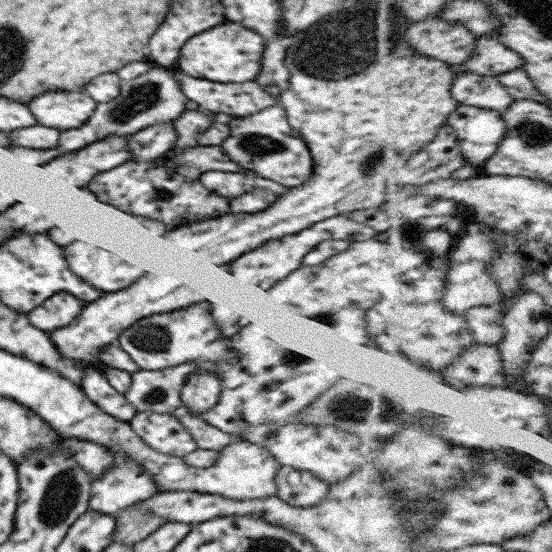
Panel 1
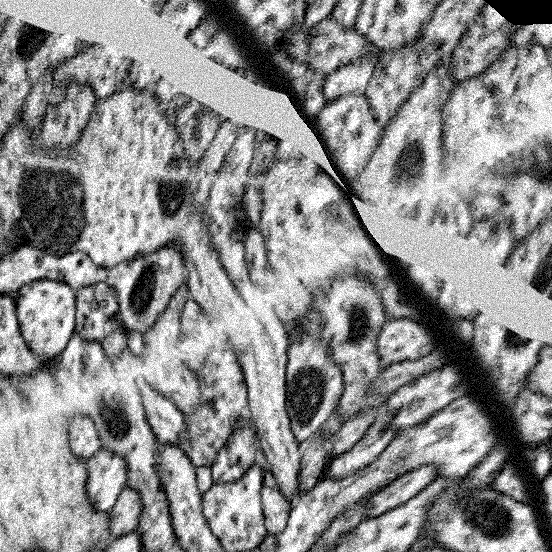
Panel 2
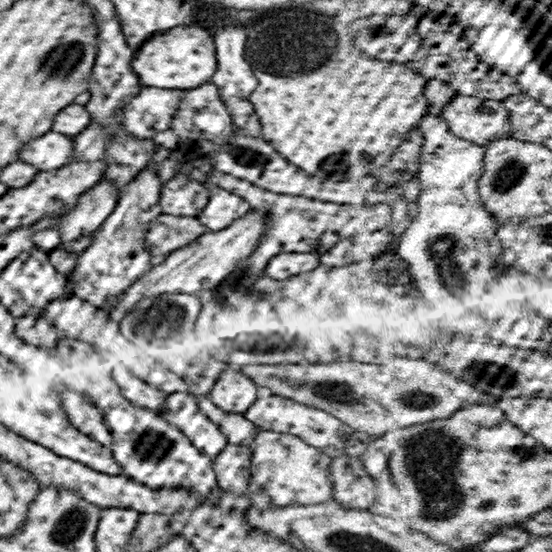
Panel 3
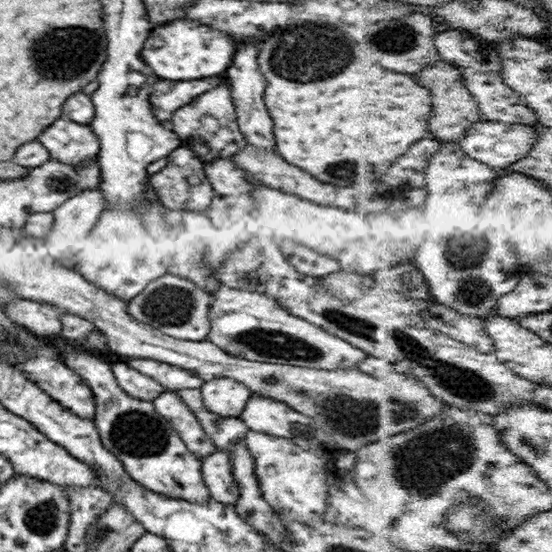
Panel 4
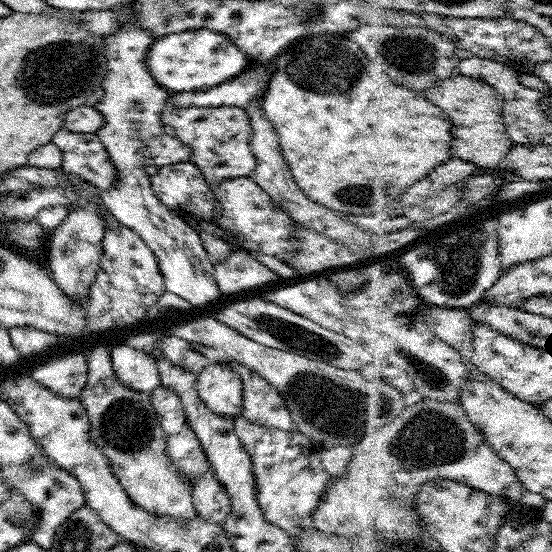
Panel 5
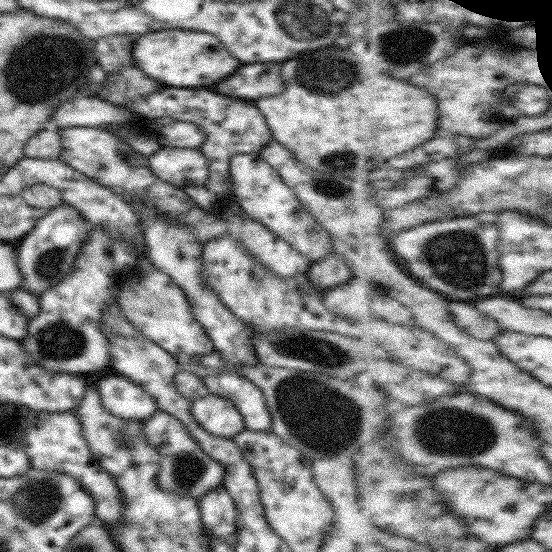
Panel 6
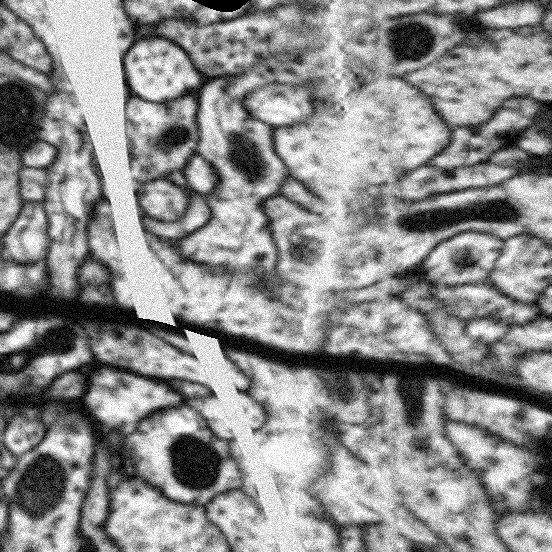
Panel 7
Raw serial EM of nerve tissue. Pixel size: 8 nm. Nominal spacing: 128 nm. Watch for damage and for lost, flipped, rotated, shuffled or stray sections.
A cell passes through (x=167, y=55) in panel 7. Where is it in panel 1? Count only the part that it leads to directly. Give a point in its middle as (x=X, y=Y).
(x=227, y=55)

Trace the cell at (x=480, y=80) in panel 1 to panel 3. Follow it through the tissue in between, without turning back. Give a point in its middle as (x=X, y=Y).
(x=481, y=120)

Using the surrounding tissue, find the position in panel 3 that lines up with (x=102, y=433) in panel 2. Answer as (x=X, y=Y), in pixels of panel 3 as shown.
(x=78, y=130)

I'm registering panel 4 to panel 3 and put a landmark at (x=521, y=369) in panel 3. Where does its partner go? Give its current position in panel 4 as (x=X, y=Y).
(x=515, y=391)

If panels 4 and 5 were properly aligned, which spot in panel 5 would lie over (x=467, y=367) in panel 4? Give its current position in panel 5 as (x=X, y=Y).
(x=446, y=368)

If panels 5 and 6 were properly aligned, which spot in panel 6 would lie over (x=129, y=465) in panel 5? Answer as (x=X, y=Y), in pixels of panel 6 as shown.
(x=135, y=472)

